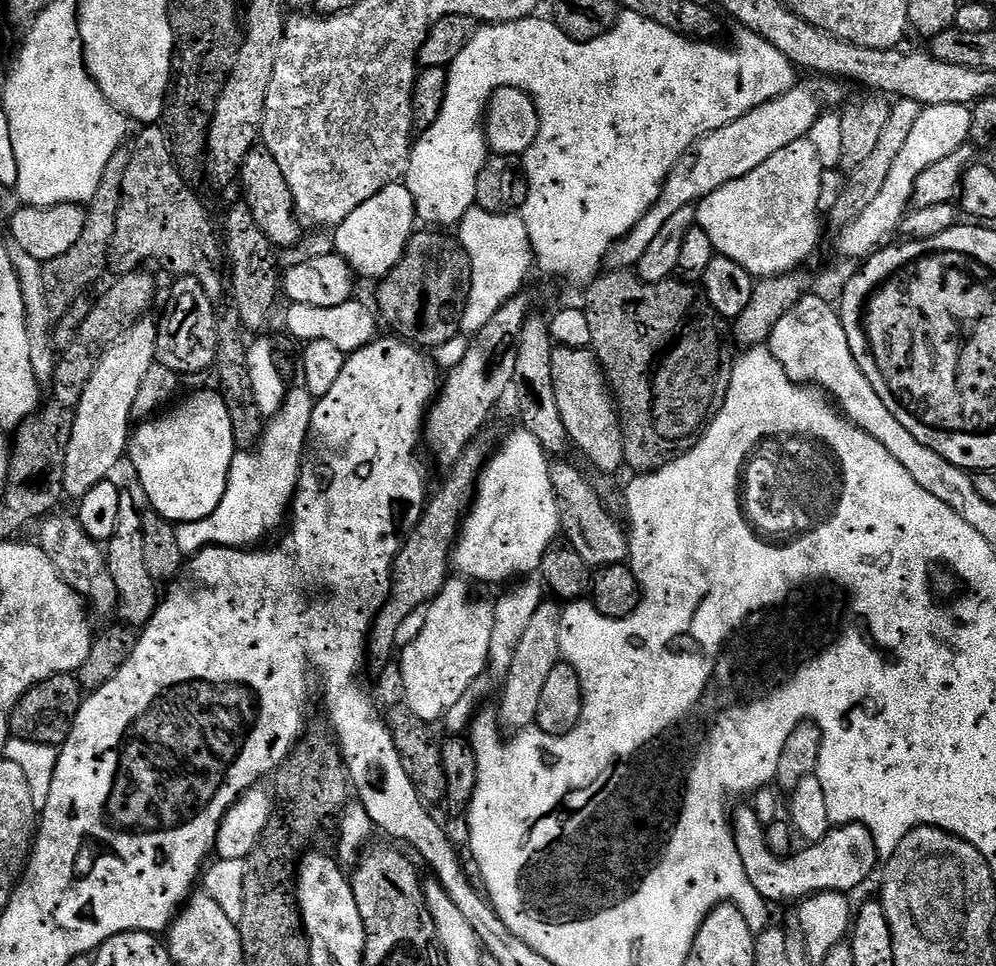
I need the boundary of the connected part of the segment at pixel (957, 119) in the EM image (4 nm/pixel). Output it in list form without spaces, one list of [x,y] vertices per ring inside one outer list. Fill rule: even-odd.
[[[966,104],[921,107],[917,121],[914,122],[910,136],[906,139],[906,144],[902,146],[901,153],[895,160],[885,186],[879,191],[878,198],[870,203],[867,210],[868,232],[848,230],[843,233],[845,236],[840,240],[842,250],[840,252],[845,257],[867,257],[877,251],[876,241],[881,240],[880,236],[885,236],[887,232],[901,227],[916,194],[918,174],[922,174],[922,170],[926,170],[926,166],[934,166],[934,162],[942,162],[942,158],[946,158],[946,154],[954,154],[954,150],[969,143],[971,118],[972,109]],[[904,211],[906,212],[904,213]]]

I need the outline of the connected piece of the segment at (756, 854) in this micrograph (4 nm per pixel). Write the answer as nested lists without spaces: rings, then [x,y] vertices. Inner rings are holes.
[[[752,806],[738,809],[736,814],[734,812],[731,815],[730,819],[732,822],[734,846],[738,846],[738,858],[742,858],[742,870],[746,870],[746,878],[750,882],[750,886],[754,886],[754,890],[758,890],[760,900],[764,902],[766,900],[773,900],[776,904],[784,904],[787,900],[799,902],[807,897],[817,896],[819,892],[852,894],[852,891],[859,884],[867,882],[868,875],[875,870],[876,864],[878,868],[874,838],[870,834],[870,830],[866,830],[866,826],[861,824],[841,824],[833,827],[820,841],[809,843],[807,846],[804,846],[804,849],[801,847],[791,858],[785,858],[770,854],[770,850],[764,844],[765,826],[758,822],[758,817]]]

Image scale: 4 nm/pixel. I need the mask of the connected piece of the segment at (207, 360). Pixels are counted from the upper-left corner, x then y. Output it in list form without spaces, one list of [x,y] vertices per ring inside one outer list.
[[[182,276],[175,281],[176,285],[172,288],[172,293],[168,296],[168,309],[164,312],[164,317],[159,317],[156,330],[156,363],[174,370],[181,377],[187,378],[195,372],[204,372],[213,367],[216,362],[216,351],[218,350],[218,315],[212,299],[206,294],[202,282],[193,276]]]

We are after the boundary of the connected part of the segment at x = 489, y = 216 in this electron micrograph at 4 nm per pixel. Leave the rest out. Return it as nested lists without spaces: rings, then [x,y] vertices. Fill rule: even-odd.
[[[479,206],[469,207],[465,211],[458,225],[458,239],[467,250],[472,272],[470,298],[460,327],[463,335],[473,336],[492,321],[494,314],[510,298],[521,293],[521,287],[534,264],[532,243],[521,215],[488,212]]]

